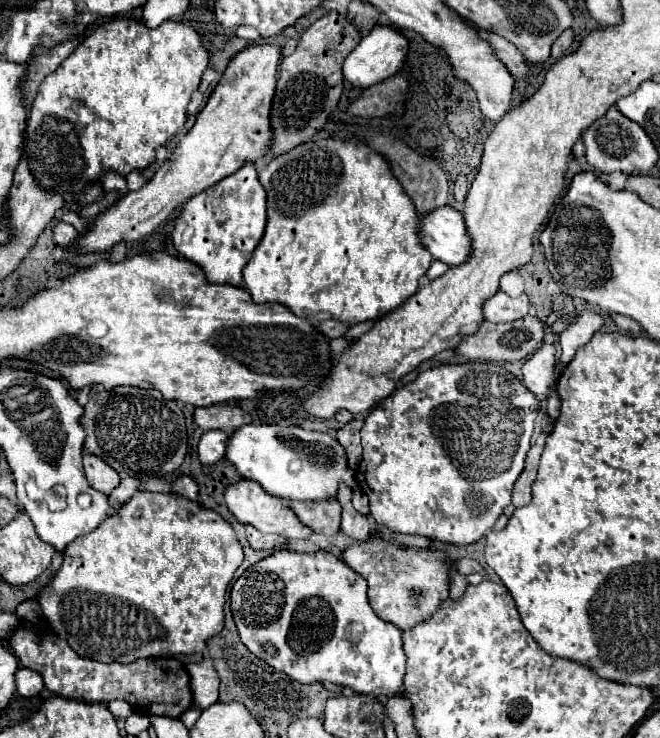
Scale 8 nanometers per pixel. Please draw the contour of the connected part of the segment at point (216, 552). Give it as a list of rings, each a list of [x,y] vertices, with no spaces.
[[[137,492],[117,514],[65,548],[61,568],[37,600],[51,630],[67,640],[79,656],[95,662],[131,664],[139,658],[205,654],[207,640],[225,626],[225,592],[241,562],[241,544],[231,524],[217,512],[175,494]]]

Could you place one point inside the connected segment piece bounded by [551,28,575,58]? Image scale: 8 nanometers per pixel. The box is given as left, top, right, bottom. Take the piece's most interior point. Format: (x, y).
(561, 45)

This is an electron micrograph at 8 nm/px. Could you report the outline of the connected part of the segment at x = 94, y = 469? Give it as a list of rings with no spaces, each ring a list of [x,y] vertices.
[[[87,452],[83,454],[83,470],[89,484],[103,494],[111,494],[111,490],[121,482],[119,474],[111,466],[107,466],[99,456]]]

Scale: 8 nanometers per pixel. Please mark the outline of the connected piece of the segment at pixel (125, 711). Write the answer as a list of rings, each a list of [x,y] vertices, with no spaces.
[[[113,700],[107,706],[116,719],[126,719],[133,713],[133,707],[125,700]]]

